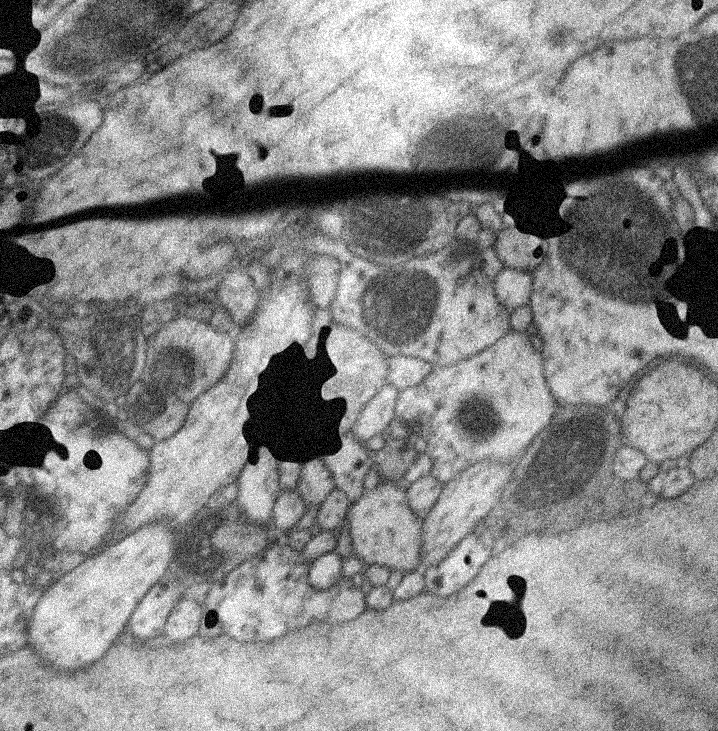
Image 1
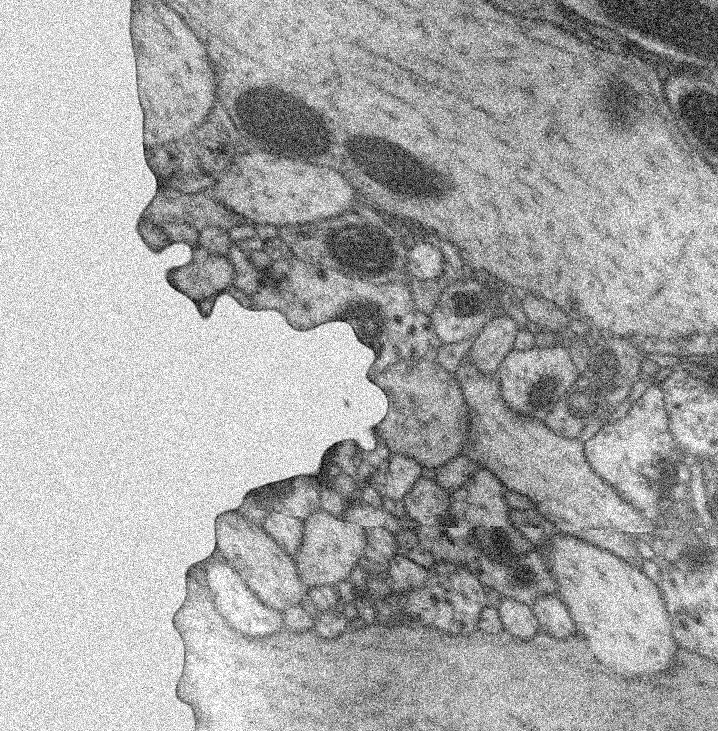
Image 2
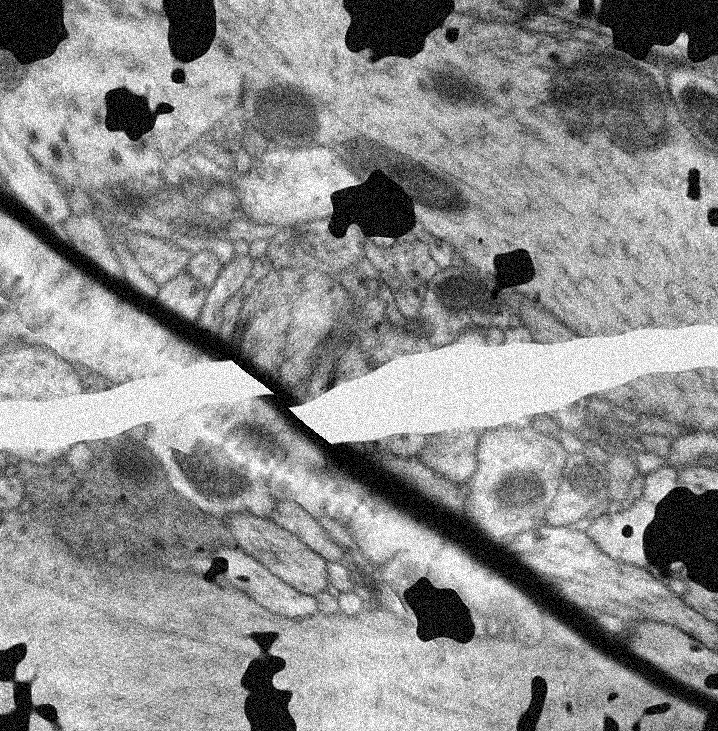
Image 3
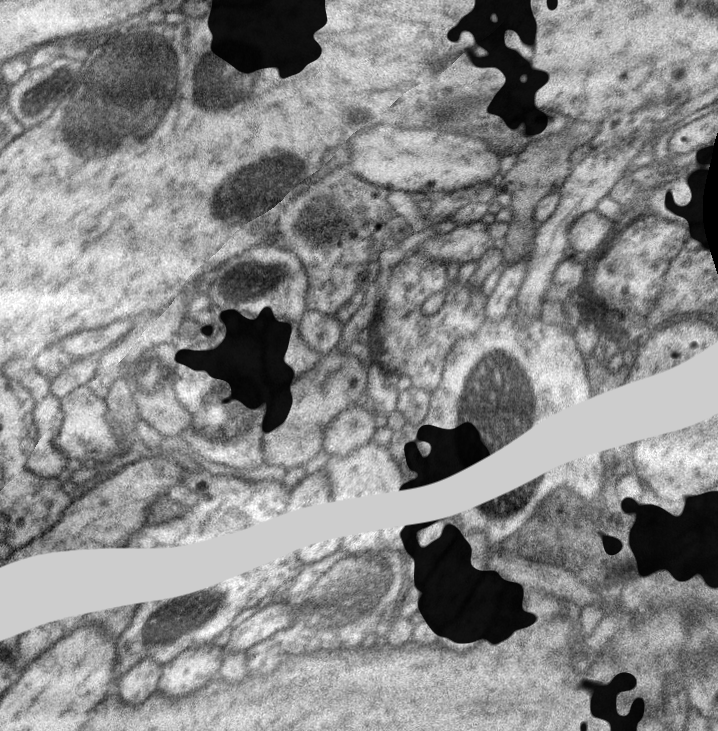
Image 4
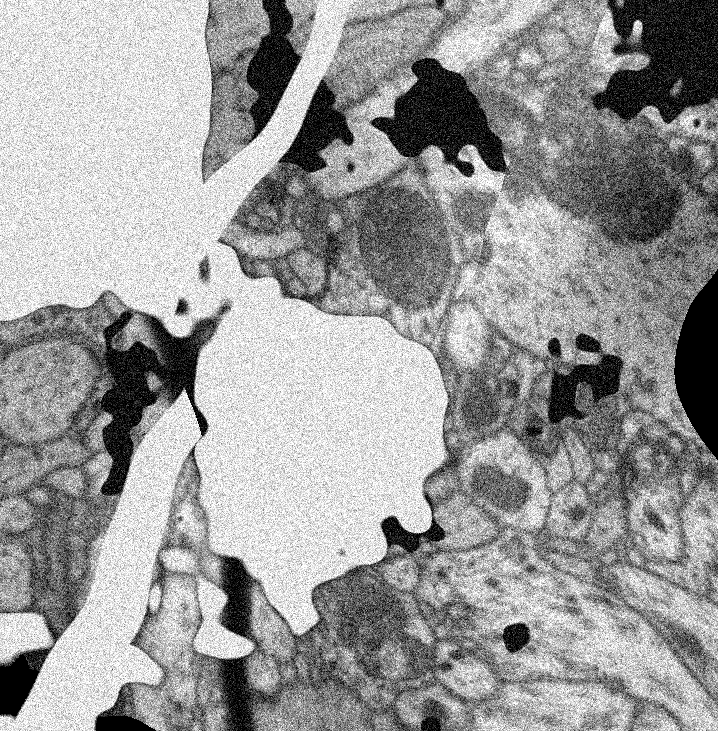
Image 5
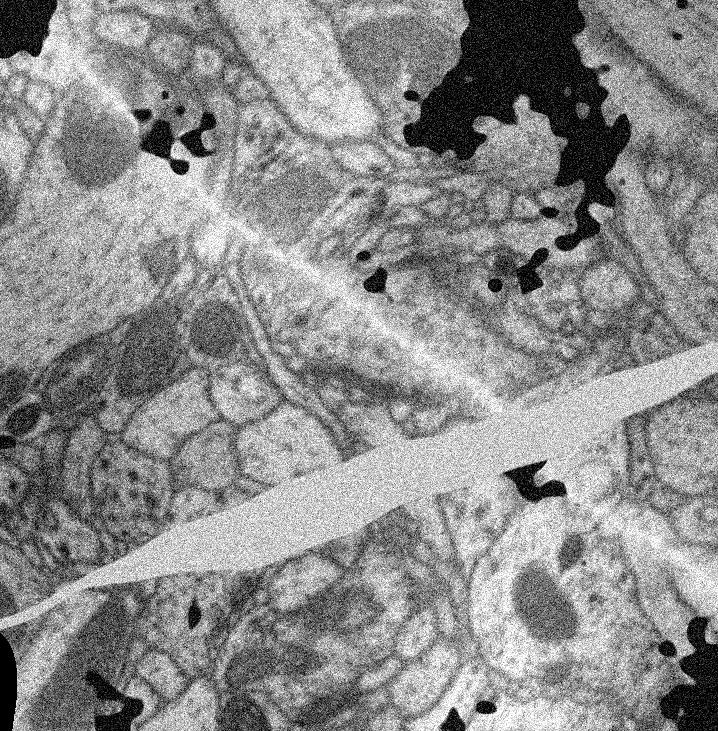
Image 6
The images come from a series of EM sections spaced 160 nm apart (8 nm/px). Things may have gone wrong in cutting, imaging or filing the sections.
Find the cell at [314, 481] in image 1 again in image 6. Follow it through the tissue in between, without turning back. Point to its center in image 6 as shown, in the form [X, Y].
[302, 580]

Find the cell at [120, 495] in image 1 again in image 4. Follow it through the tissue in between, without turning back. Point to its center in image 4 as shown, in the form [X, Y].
[86, 434]

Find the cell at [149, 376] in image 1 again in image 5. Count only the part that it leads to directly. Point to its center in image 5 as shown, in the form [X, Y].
[500, 474]

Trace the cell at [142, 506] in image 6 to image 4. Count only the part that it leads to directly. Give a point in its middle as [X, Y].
[121, 403]

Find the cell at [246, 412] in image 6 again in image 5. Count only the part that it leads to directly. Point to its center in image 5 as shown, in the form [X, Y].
[441, 484]

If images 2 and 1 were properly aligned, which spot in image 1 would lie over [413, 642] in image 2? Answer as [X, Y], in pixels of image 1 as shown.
[293, 638]

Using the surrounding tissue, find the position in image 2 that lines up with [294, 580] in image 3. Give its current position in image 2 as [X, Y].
[272, 606]

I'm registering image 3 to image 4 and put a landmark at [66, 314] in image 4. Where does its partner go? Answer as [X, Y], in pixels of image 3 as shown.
[637, 397]

